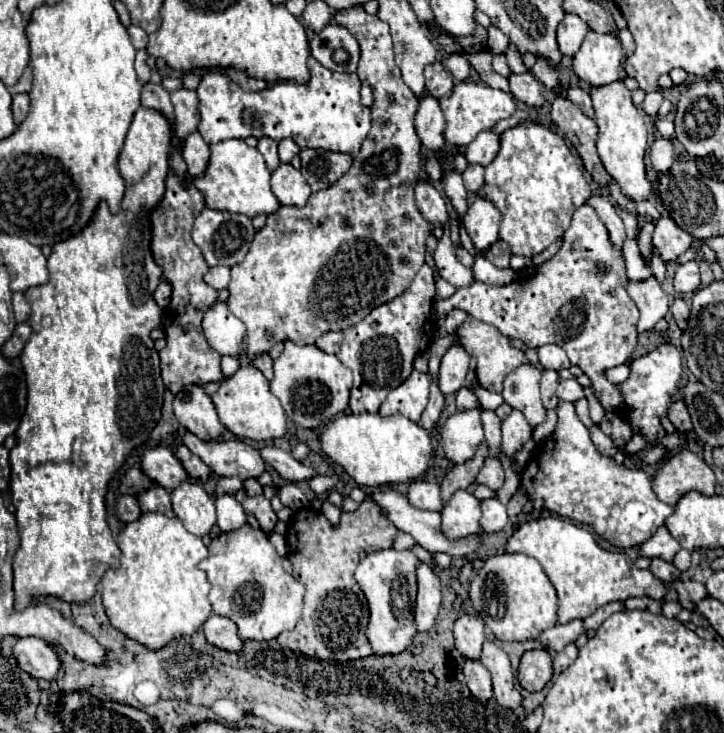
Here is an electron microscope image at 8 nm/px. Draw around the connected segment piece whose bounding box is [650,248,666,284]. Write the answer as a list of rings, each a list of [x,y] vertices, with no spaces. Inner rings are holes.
[[[654,248],[654,254],[652,254],[650,268],[652,268],[652,274],[656,276],[656,280],[662,284],[662,280],[664,280],[664,274],[666,274],[666,264],[664,264],[664,260],[660,258],[660,254],[658,254],[658,250],[656,250],[656,248]]]

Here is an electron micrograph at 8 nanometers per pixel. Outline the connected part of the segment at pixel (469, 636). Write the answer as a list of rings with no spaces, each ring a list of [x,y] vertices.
[[[462,614],[454,624],[454,638],[456,638],[456,648],[466,658],[478,660],[480,652],[482,652],[482,642],[484,642],[484,622],[482,622],[482,618]]]

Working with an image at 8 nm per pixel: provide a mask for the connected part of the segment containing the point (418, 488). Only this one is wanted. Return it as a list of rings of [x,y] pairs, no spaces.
[[[426,480],[412,482],[408,488],[408,498],[410,502],[414,502],[414,506],[422,510],[440,512],[444,508],[444,502],[440,496],[440,484],[436,482],[426,482]]]

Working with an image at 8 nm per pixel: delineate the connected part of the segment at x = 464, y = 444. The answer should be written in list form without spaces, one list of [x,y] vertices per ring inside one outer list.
[[[480,410],[452,414],[440,432],[440,442],[446,458],[452,464],[462,464],[474,456],[474,450],[484,440]]]

